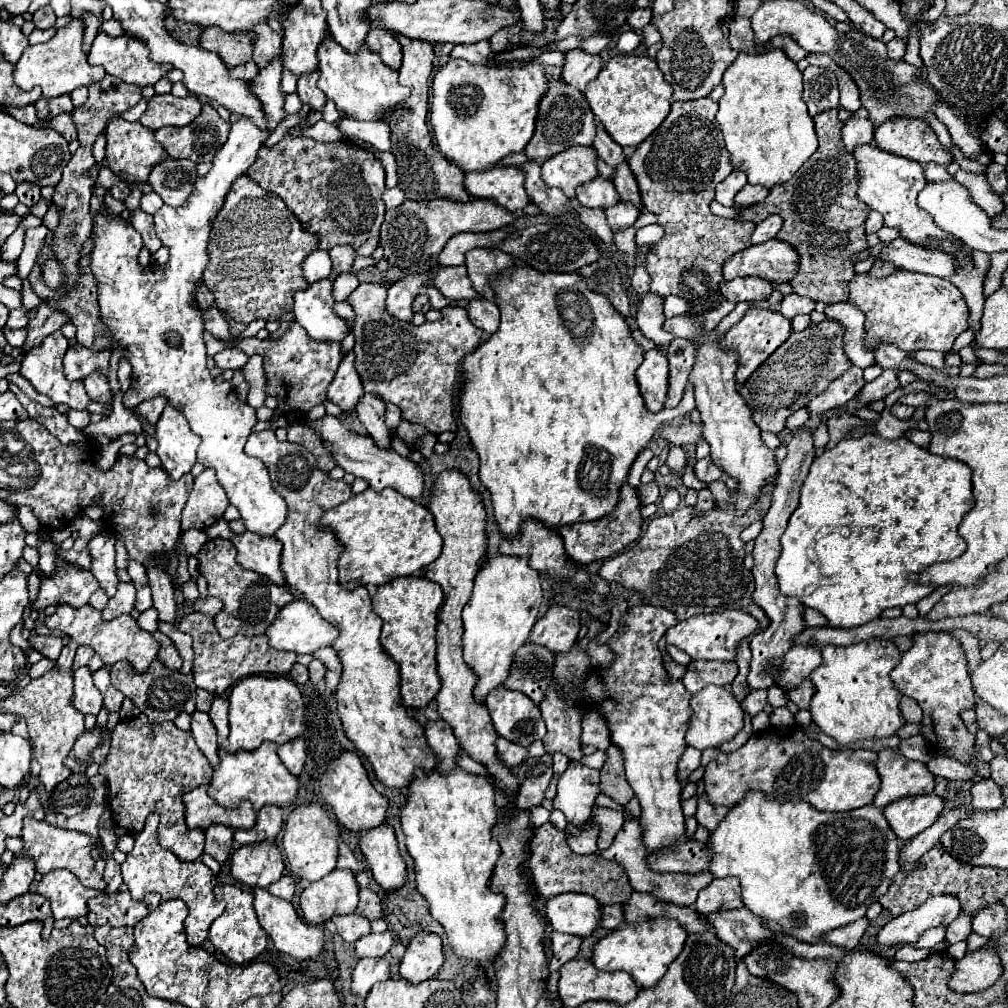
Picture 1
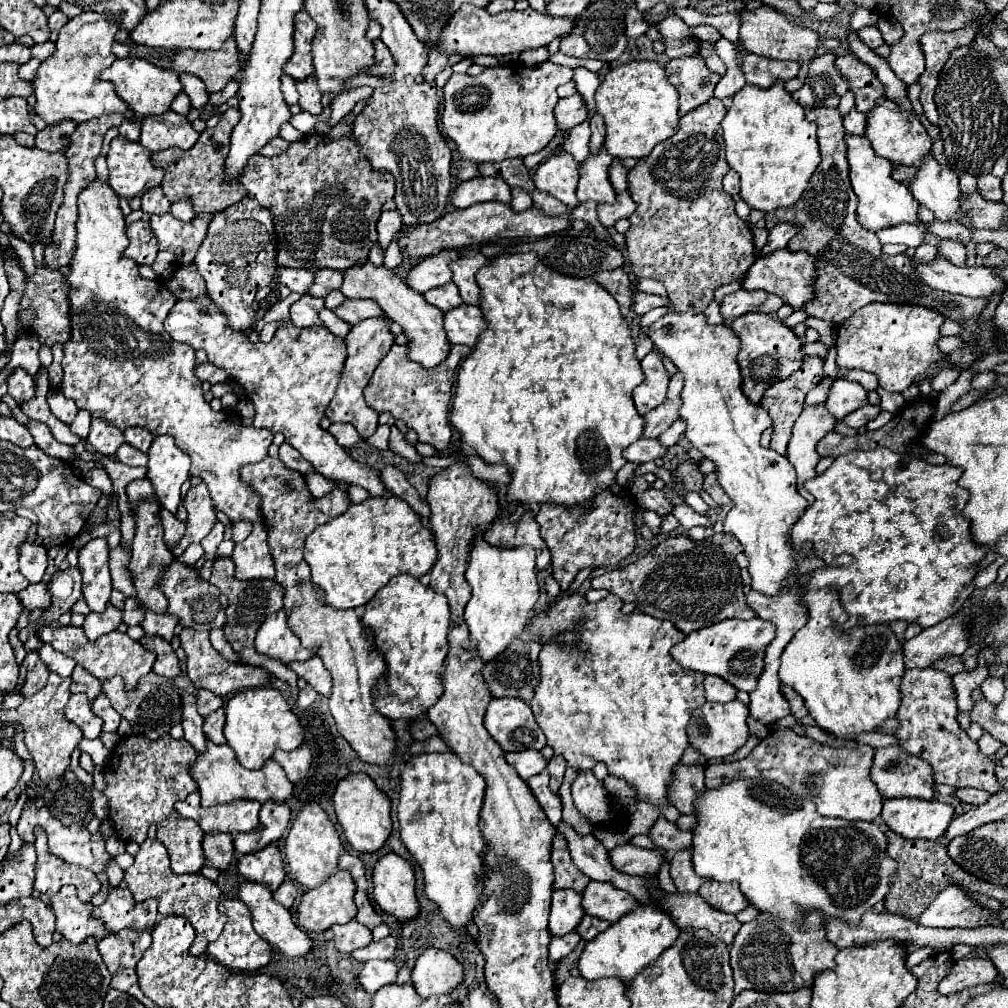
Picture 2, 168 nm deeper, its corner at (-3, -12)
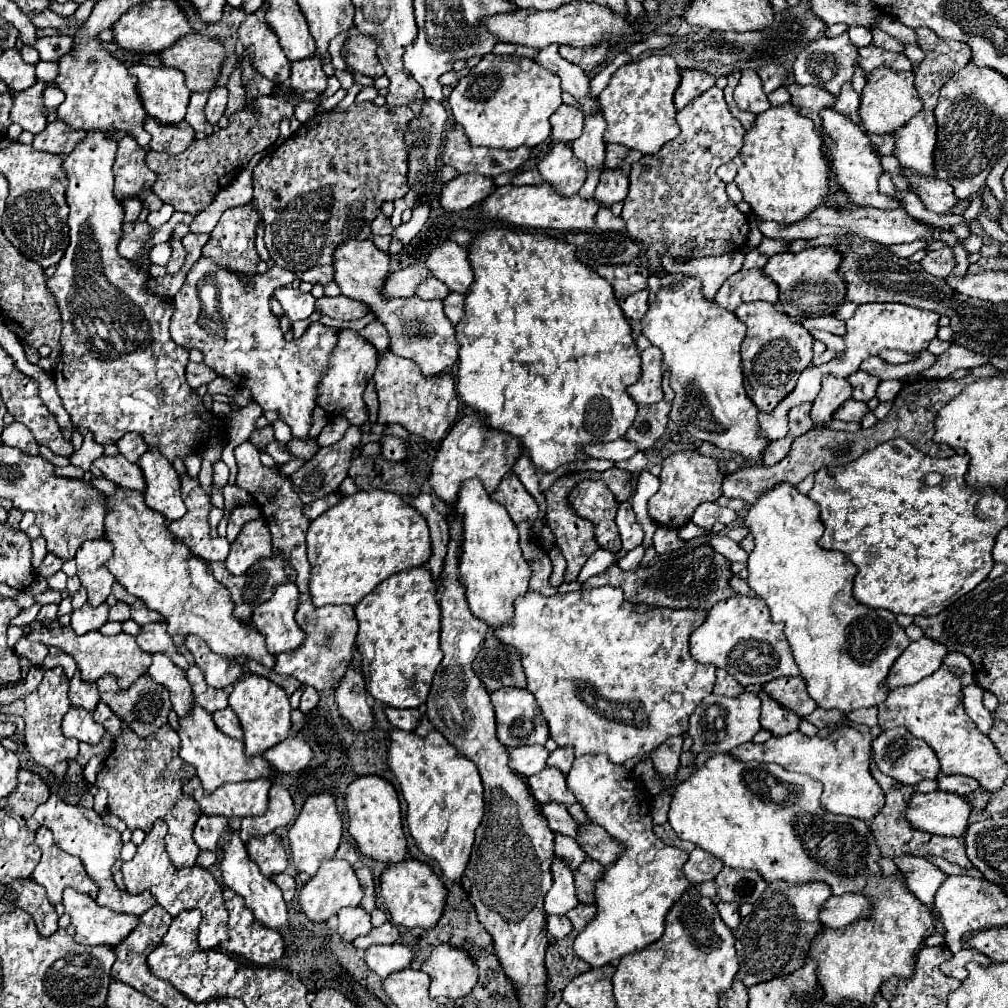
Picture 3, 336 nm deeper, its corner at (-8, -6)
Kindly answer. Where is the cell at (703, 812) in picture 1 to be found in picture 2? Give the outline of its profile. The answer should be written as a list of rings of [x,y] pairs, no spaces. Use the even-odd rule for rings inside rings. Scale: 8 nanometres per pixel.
[[[678,765],[674,773],[674,781],[670,783],[670,801],[672,805],[686,815],[696,815],[694,801],[706,791],[704,785],[704,767],[686,767]]]

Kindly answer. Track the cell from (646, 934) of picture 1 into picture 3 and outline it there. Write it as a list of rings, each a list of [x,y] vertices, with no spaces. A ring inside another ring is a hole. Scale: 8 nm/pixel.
[[[607,755],[577,757],[567,775],[567,785],[581,803],[587,819],[607,829],[609,835],[623,845],[619,859],[605,867],[603,875],[595,881],[595,919],[591,919],[591,925],[573,941],[573,951],[579,959],[591,967],[603,967],[613,959],[619,961],[623,955],[651,945],[663,935],[667,911],[691,885],[683,875],[687,853],[657,839],[647,797],[651,793],[629,769],[613,765]]]

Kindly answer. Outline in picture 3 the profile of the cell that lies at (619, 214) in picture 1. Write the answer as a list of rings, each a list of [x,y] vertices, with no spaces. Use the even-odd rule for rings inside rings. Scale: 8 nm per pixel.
[[[605,169],[601,173],[595,199],[605,207],[623,201],[629,191],[629,173],[627,169]]]

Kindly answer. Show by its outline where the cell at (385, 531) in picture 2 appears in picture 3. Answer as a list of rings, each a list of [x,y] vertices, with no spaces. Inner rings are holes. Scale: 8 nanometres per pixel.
[[[381,489],[357,491],[349,497],[343,497],[325,515],[311,521],[307,531],[307,557],[311,565],[309,593],[315,607],[343,605],[343,603],[357,605],[369,591],[373,591],[387,577],[403,569],[411,569],[427,563],[427,559],[431,557],[429,527],[427,521],[419,515],[419,511],[415,511],[399,495]]]

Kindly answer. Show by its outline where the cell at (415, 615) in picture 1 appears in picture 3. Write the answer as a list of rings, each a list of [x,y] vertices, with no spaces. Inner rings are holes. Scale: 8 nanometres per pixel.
[[[427,567],[399,571],[359,601],[355,607],[355,617],[359,621],[357,649],[362,662],[371,662],[367,691],[373,699],[397,709],[419,707],[427,701],[433,673],[441,661],[439,615],[435,583]]]

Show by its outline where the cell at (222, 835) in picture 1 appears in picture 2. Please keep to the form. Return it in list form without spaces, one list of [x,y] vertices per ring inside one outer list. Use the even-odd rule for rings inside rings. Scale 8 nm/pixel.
[[[214,833],[214,835],[204,835],[202,849],[206,855],[206,865],[224,871],[232,857],[234,857],[234,845],[232,845],[232,835],[230,833]]]

